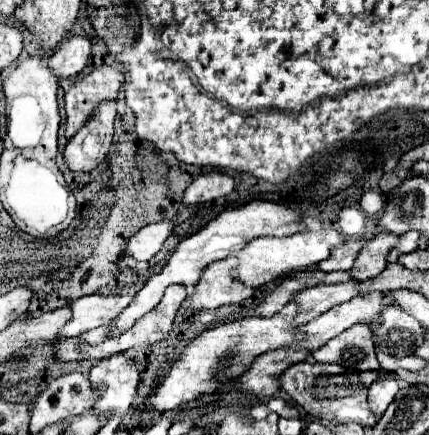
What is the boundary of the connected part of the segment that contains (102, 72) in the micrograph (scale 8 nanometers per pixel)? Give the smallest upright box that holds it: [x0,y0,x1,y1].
[65,65,123,139]

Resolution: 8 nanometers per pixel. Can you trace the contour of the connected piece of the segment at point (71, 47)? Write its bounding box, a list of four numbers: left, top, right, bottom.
[49,37,91,79]

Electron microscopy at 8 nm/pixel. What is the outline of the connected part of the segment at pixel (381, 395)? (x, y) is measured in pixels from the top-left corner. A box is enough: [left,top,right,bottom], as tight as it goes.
[369,373,399,417]

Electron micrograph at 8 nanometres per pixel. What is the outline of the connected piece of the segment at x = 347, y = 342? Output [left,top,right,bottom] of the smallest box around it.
[313,323,379,371]

